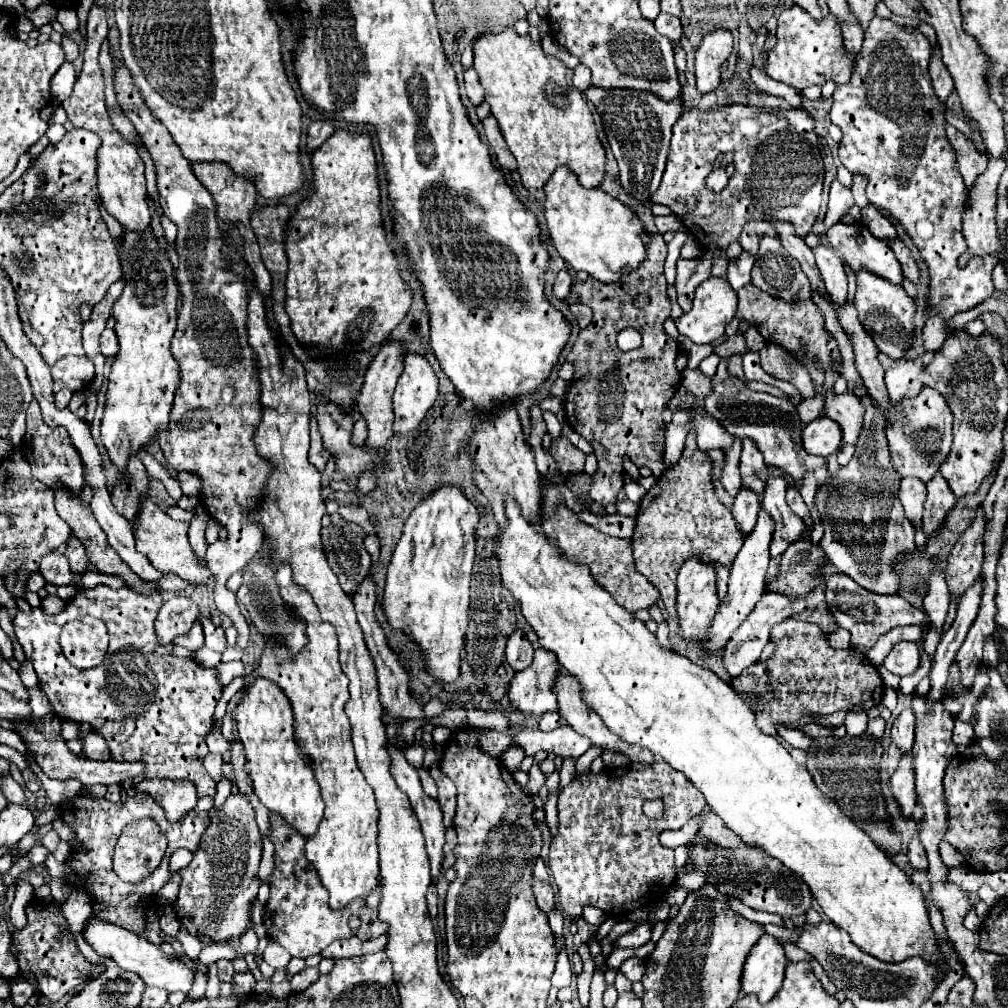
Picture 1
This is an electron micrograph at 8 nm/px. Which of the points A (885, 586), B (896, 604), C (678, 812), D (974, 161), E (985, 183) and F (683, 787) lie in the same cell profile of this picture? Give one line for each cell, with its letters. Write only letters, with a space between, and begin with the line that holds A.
A
B
C F
D
E

